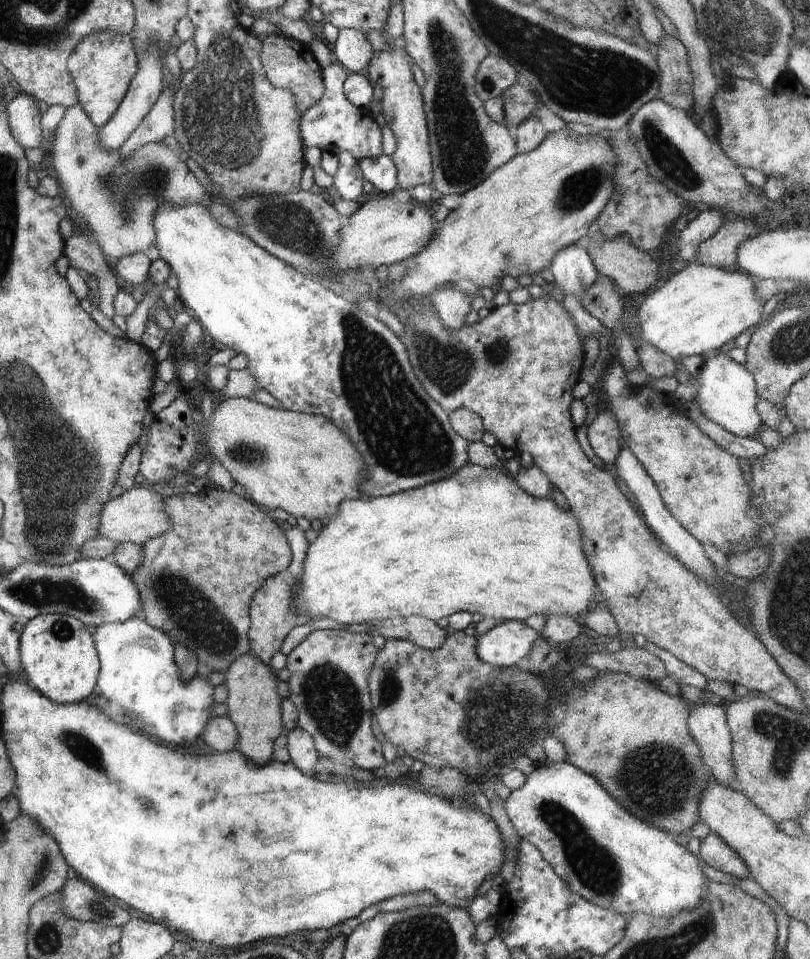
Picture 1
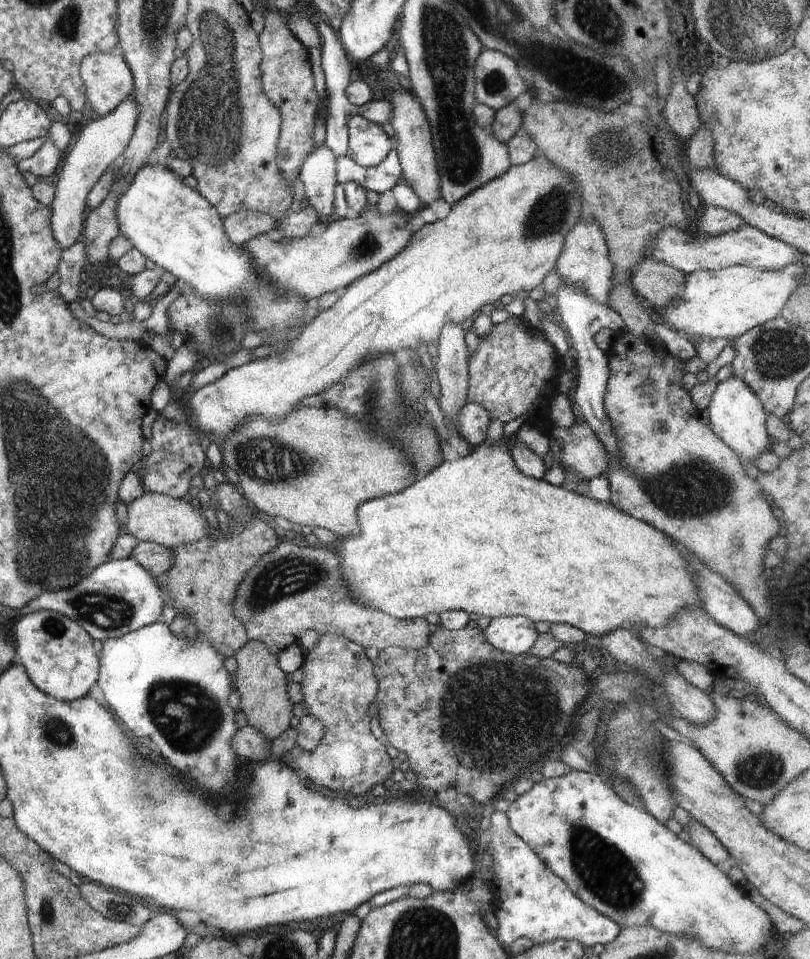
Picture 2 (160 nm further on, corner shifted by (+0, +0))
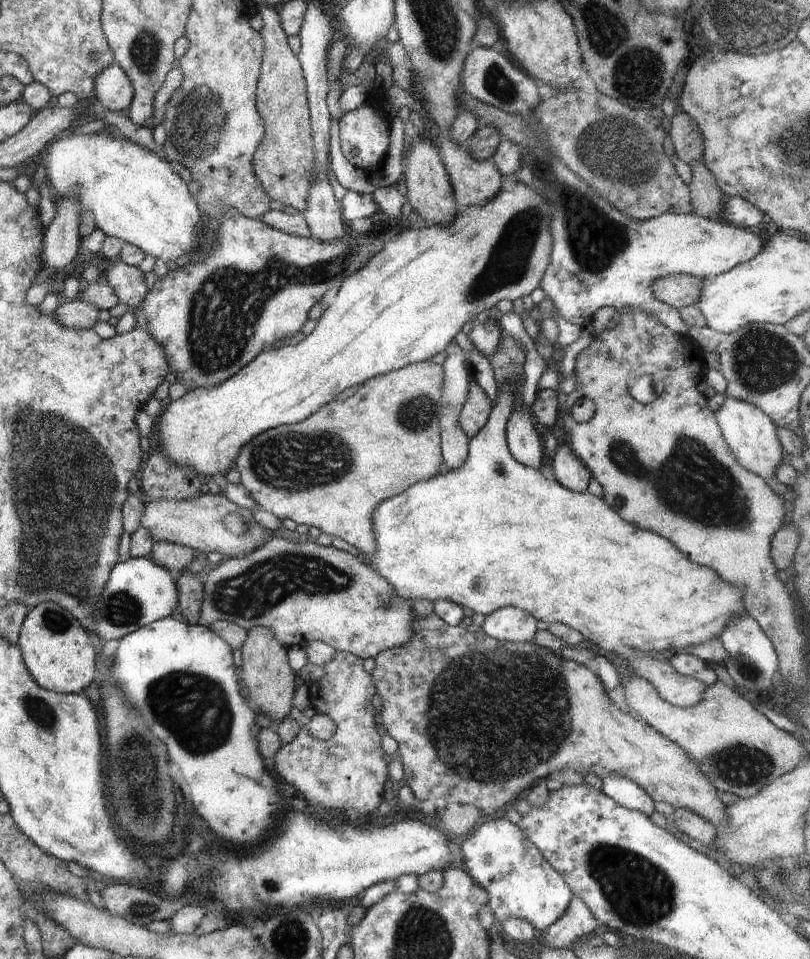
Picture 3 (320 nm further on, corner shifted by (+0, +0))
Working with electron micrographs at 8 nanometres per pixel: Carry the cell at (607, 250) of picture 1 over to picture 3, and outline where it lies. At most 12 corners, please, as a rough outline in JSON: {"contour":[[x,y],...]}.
{"contour":[[676,273],[657,279],[653,293],[674,308],[694,306],[703,279]]}

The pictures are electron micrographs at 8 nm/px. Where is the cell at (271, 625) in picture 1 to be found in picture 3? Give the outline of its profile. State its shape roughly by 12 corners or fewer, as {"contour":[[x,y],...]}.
{"contour":[[271,537],[203,574],[198,624],[364,661],[413,635],[368,562]]}

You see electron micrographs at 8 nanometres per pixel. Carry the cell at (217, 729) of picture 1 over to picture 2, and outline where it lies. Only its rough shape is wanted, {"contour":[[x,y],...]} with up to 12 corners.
{"contour":[[250,725],[232,739],[235,753],[250,761],[270,759],[271,743]]}

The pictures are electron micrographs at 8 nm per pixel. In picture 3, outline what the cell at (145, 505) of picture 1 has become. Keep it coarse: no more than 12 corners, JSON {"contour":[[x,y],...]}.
{"contour":[[207,491],[152,500],[140,522],[156,541],[224,559],[271,538],[251,510]]}

